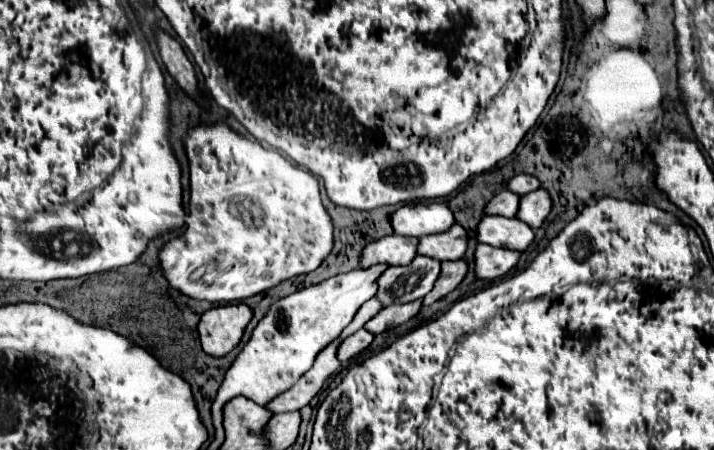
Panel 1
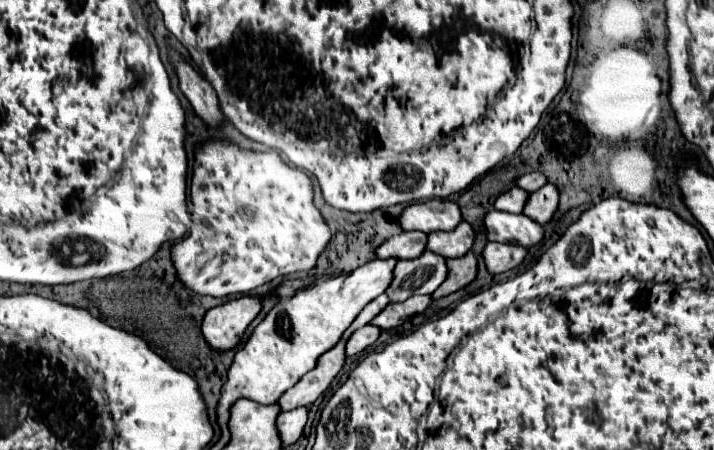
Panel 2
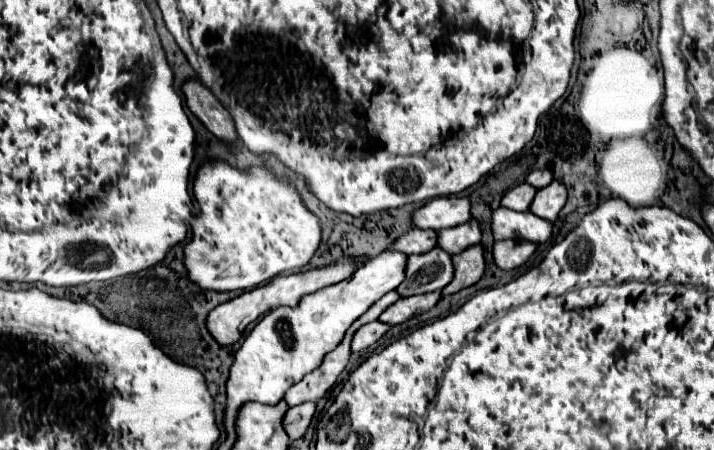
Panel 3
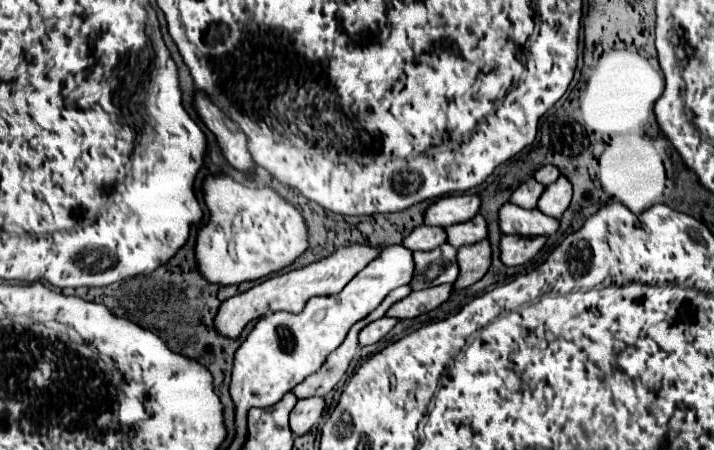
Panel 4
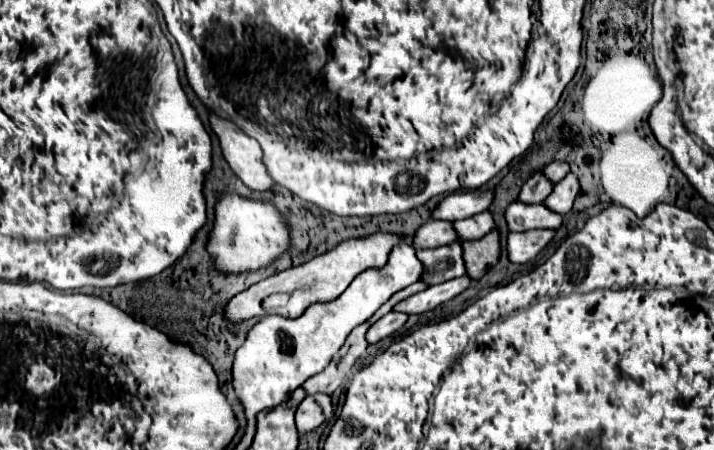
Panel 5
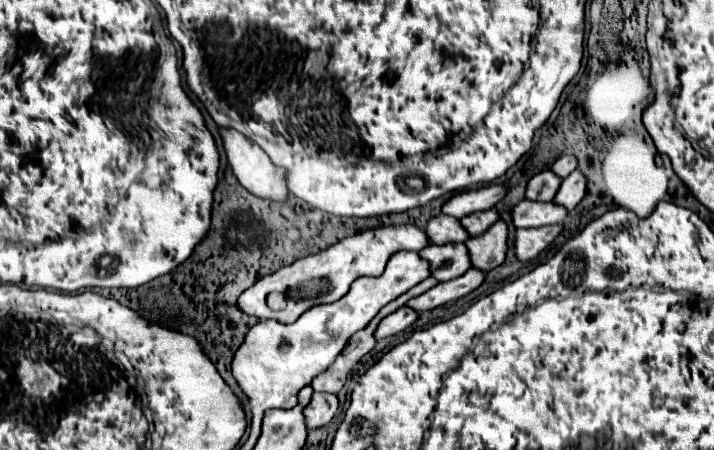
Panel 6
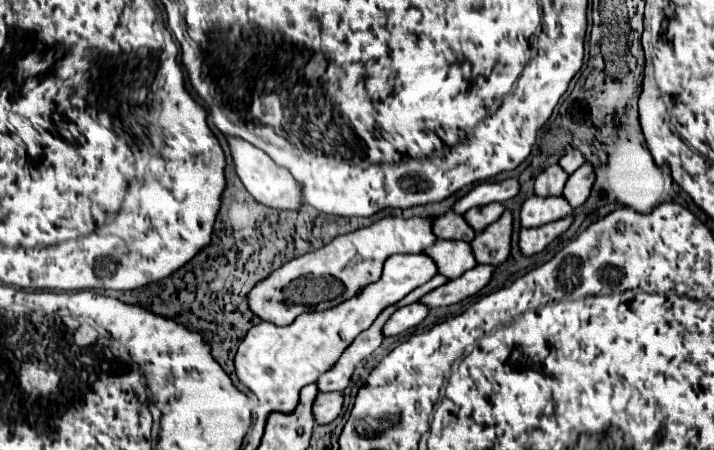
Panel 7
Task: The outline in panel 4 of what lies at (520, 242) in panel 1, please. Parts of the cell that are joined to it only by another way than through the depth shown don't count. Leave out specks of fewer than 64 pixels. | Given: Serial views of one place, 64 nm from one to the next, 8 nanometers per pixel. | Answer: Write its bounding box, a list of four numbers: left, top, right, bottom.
[498,204,558,236]

